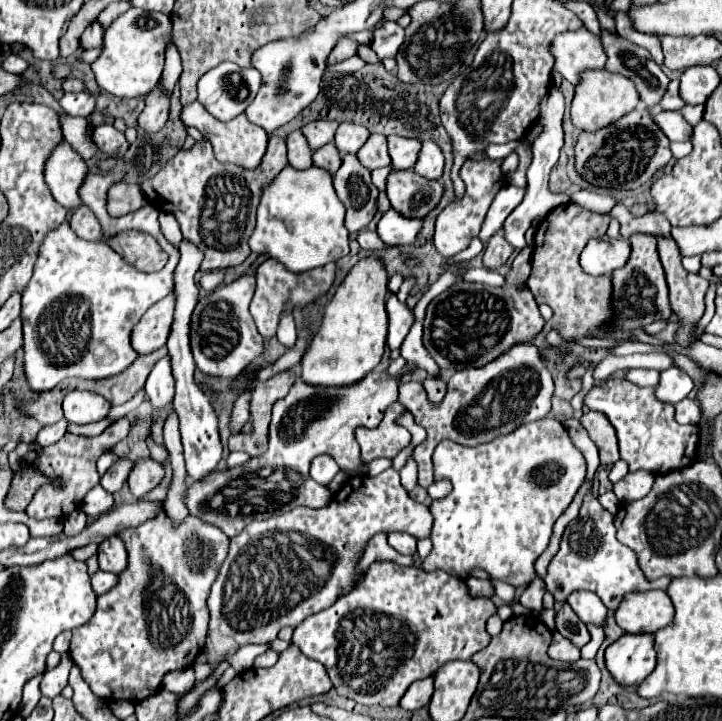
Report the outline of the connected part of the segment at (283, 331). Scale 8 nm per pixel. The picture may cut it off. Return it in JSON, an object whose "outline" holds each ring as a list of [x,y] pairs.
{"outline":[[[292,310],[284,312],[282,318],[280,318],[280,324],[278,324],[278,332],[276,332],[276,338],[280,340],[280,344],[284,344],[286,348],[292,348],[294,342],[296,342],[296,324],[294,324],[294,316],[292,316]]]}

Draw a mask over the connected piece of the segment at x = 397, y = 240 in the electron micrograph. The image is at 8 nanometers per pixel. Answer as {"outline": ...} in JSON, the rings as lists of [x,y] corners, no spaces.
{"outline":[[[388,210],[378,222],[378,236],[388,246],[404,246],[414,242],[420,228],[422,228],[422,220],[404,218],[396,210]]]}

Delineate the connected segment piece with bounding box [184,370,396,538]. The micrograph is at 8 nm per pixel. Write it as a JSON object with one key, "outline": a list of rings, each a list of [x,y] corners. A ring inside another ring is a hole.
{"outline":[[[374,370],[364,380],[356,382],[356,386],[346,386],[346,388],[316,388],[304,384],[302,378],[298,376],[290,394],[284,400],[276,402],[272,410],[268,452],[232,470],[216,470],[206,478],[202,478],[200,482],[192,482],[186,490],[186,500],[184,500],[188,514],[220,528],[228,538],[234,538],[252,520],[264,520],[270,518],[272,514],[282,514],[296,506],[316,508],[316,482],[308,474],[310,462],[320,454],[328,454],[347,475],[355,475],[354,470],[361,467],[360,446],[354,436],[356,428],[378,426],[384,416],[384,412],[380,410],[388,408],[394,402],[396,402],[396,376],[390,376],[386,370]]]}

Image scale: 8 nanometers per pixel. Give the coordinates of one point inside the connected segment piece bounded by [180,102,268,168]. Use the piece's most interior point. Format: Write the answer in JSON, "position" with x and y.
{"position":[241,142]}

